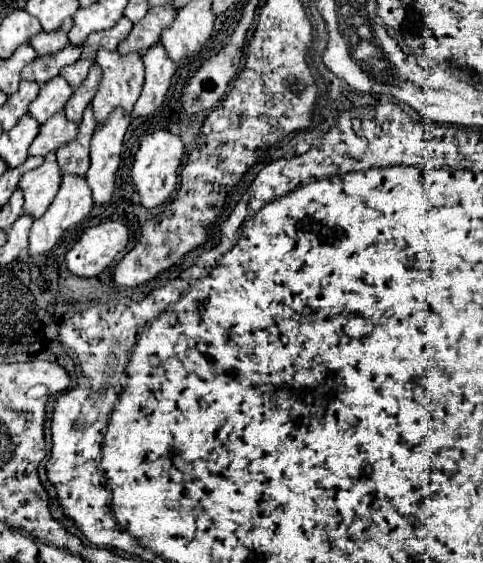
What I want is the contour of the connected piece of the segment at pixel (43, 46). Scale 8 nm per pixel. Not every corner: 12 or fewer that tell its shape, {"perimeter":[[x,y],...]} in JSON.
{"perimeter":[[65,20],[61,30],[35,34],[31,46],[39,56],[57,52],[69,44],[73,22]]}

